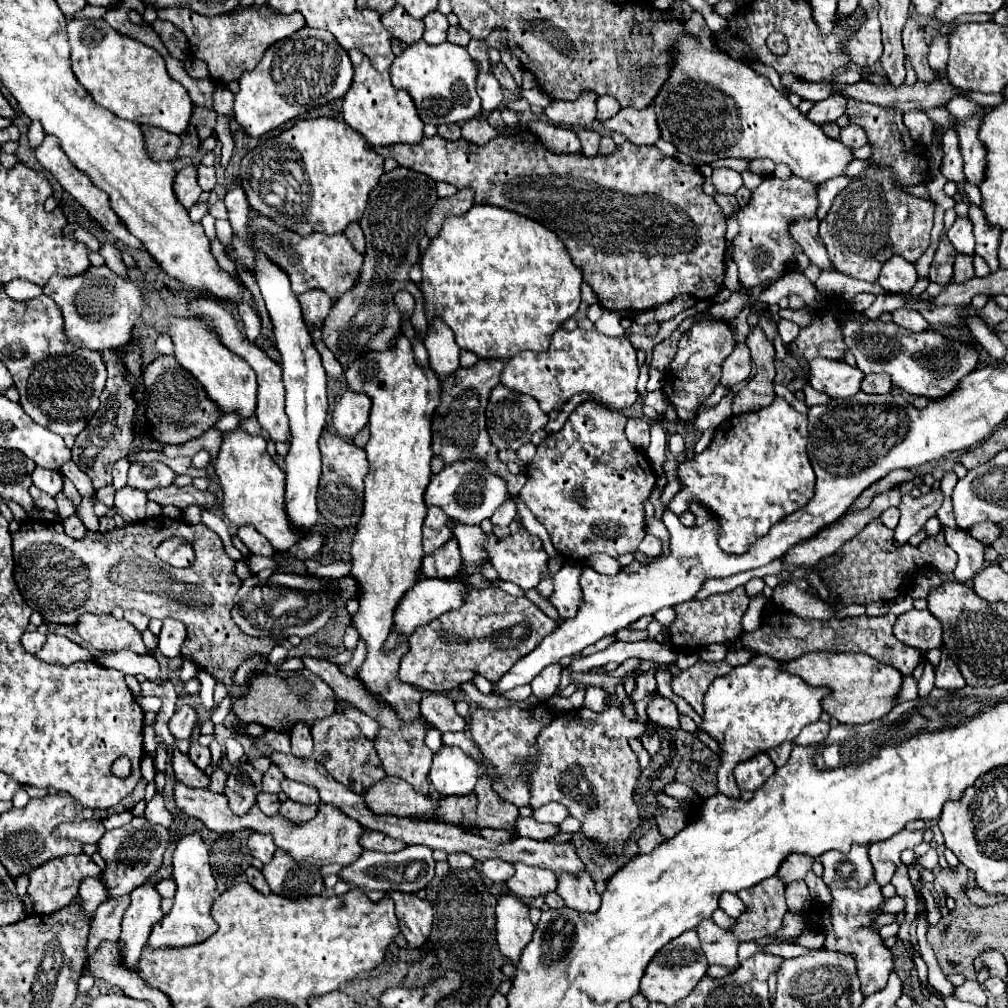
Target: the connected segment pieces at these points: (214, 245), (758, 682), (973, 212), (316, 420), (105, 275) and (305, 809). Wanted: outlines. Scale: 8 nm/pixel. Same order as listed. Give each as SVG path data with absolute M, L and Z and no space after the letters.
M213 240L213 242L211 242L211 250L213 250L213 254L215 254L219 266L221 266L223 270L227 270L229 274L235 276L235 274L237 274L237 272L235 272L235 266L233 266L233 262L227 260L227 256L225 256L225 252L223 252L223 248L221 248L221 244L219 244L219 240Z
M755 654L749 664L737 666L727 676L713 680L709 692L705 694L705 716L701 726L719 742L723 750L717 772L719 792L733 800L741 798L733 780L733 768L739 762L749 760L763 750L777 748L783 742L793 742L799 732L807 724L815 722L823 712L821 700L827 696L829 688L815 688L799 676L783 672L781 664L781 660L769 654Z
M971 206L969 208L969 218L975 224L975 238L977 238L977 248L975 254L983 256L985 262L989 264L991 272L995 272L999 268L999 260L997 260L997 248L999 248L999 230L991 228L985 222L985 216L981 212L979 206Z
M255 252L255 280L261 288L261 296L265 300L269 318L273 322L275 346L281 352L281 368L283 368L283 384L287 390L287 416L291 426L291 448L285 456L285 474L287 474L287 492L285 492L285 506L289 520L295 528L309 532L309 528L317 522L317 486L321 480L321 452L319 452L319 438L327 424L327 374L321 364L321 354L317 352L311 330L301 314L299 300L291 290L291 280L287 272L271 262L265 252Z
M93 266L89 272L85 272L85 276L73 276L73 280L53 276L53 280L49 280L49 284L43 288L43 294L53 298L61 308L67 340L77 348L89 348L97 352L129 344L131 330L143 308L139 288L131 280L119 278L107 266Z
M285 800L285 802L281 804L281 816L289 818L289 820L291 820L291 822L295 822L295 824L311 820L311 818L317 814L317 810L319 810L319 806L317 806L317 804L307 806L307 804L291 802L291 800Z

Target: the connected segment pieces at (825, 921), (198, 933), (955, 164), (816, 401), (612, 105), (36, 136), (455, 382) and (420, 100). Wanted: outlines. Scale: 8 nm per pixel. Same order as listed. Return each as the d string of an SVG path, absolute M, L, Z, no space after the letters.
M853 846L847 854L825 852L823 860L823 882L833 894L833 902L827 906L813 906L811 914L817 916L817 928L827 932L825 948L853 954L857 958L857 974L863 984L863 996L871 996L887 986L887 978L893 968L893 956L885 948L883 940L875 930L871 930L873 918L879 914L883 896L881 886L873 882L873 866L867 854L867 846Z
M199 834L183 836L177 842L177 848L173 852L173 880L177 882L177 894L173 898L173 908L151 928L149 942L147 942L151 948L165 948L165 946L183 948L183 946L201 944L203 940L211 938L219 928L211 916L215 878L211 874L207 846Z
M949 128L941 138L943 148L943 162L941 162L941 174L948 181L957 182L959 192L963 194L963 180L966 180L963 171L963 159L957 148L957 136L953 136L953 128Z
M808 383L804 385L802 391L805 394L805 404L808 407L827 404L830 401L830 397L827 394L820 393L812 388Z
M601 96L597 100L597 110L599 110L597 120L607 120L607 118L613 118L621 110L621 106L613 96Z
M31 122L31 126L29 126L29 144L31 144L31 148L35 150L43 142L43 138L45 138L45 130L41 128L41 124Z
M479 360L471 368L459 368L455 376L443 380L443 392L441 392L441 406L437 408L433 416L433 452L435 456L443 456L445 466L467 460L467 458L479 458L491 468L497 468L499 476L507 480L509 492L519 494L525 484L525 474L511 474L509 468L497 458L497 448L493 448L487 428L485 428L485 406L489 402L491 390L501 382L505 362L503 360Z
M419 40L413 46L407 46L403 54L395 58L389 72L393 86L405 88L411 94L417 112L425 124L431 122L439 126L449 122L465 122L475 118L481 110L479 96L475 92L479 66L463 46L451 42L429 46L425 40Z

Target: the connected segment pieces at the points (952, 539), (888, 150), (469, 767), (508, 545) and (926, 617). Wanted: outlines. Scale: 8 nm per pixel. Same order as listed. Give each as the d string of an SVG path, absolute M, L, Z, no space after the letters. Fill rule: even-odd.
M945 528L945 540L947 544L957 552L959 562L955 568L955 578L959 582L967 582L971 580L985 564L985 552L983 548L987 548L985 544L981 544L979 540L973 540L973 536L967 530L951 530Z
M849 100L845 114L851 122L865 128L873 146L871 160L877 162L879 168L867 170L861 176L853 178L853 182L835 196L827 218L819 226L819 234L837 272L853 276L857 280L875 282L881 264L893 254L901 254L909 262L915 262L929 248L935 204L929 198L913 198L895 188L895 182L921 184L927 180L927 150L913 142L907 134L907 128L901 120L903 112L893 112L889 108L877 108L867 102ZM881 226L889 226L895 232L883 232Z
M441 746L433 756L429 780L439 794L469 794L479 778L479 764L457 746Z
M453 522L451 528L453 528L453 536L459 542L461 554L463 554L463 570L461 570L463 576L477 574L479 572L479 564L483 560L489 560L495 566L495 570L499 572L501 580L509 580L509 582L521 586L523 590L527 590L527 588L535 588L539 584L541 572L547 572L549 556L543 550L541 540L537 536L529 534L527 530L519 530L519 532L511 534L505 540L497 540L495 536L483 534L483 530L479 526L467 526L467 524Z
M909 610L901 614L895 622L893 634L907 646L919 648L927 652L931 648L939 648L943 628L941 622L929 610Z

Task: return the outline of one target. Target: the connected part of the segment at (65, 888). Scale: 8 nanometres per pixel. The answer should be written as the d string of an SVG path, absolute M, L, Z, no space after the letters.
M77 854L77 856L63 856L63 858L53 858L47 860L45 864L37 866L31 874L29 874L29 888L27 892L31 894L33 902L35 902L35 912L37 914L53 914L59 908L63 908L65 904L69 904L79 888L79 882L83 878L99 878L101 868L91 860L91 856L87 854Z

